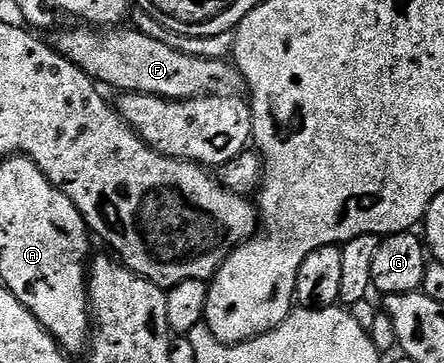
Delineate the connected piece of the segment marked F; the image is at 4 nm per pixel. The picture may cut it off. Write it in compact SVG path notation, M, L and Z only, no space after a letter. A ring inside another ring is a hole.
M77 25L74 31L58 33L55 47L63 58L70 59L98 84L106 83L117 93L154 95L160 99L195 99L202 95L237 97L246 90L245 78L232 62L179 53L179 49L171 49L171 45L163 45L163 41L155 41L155 37L147 37L147 33L136 29L117 30L121 29L90 29Z

